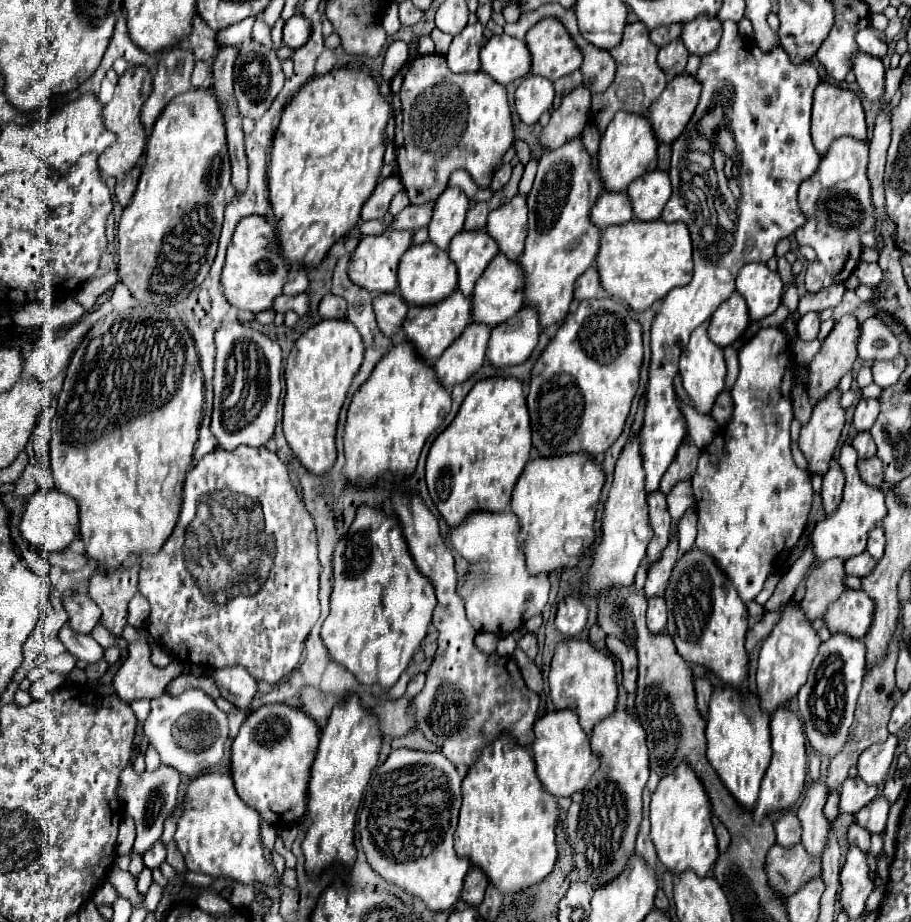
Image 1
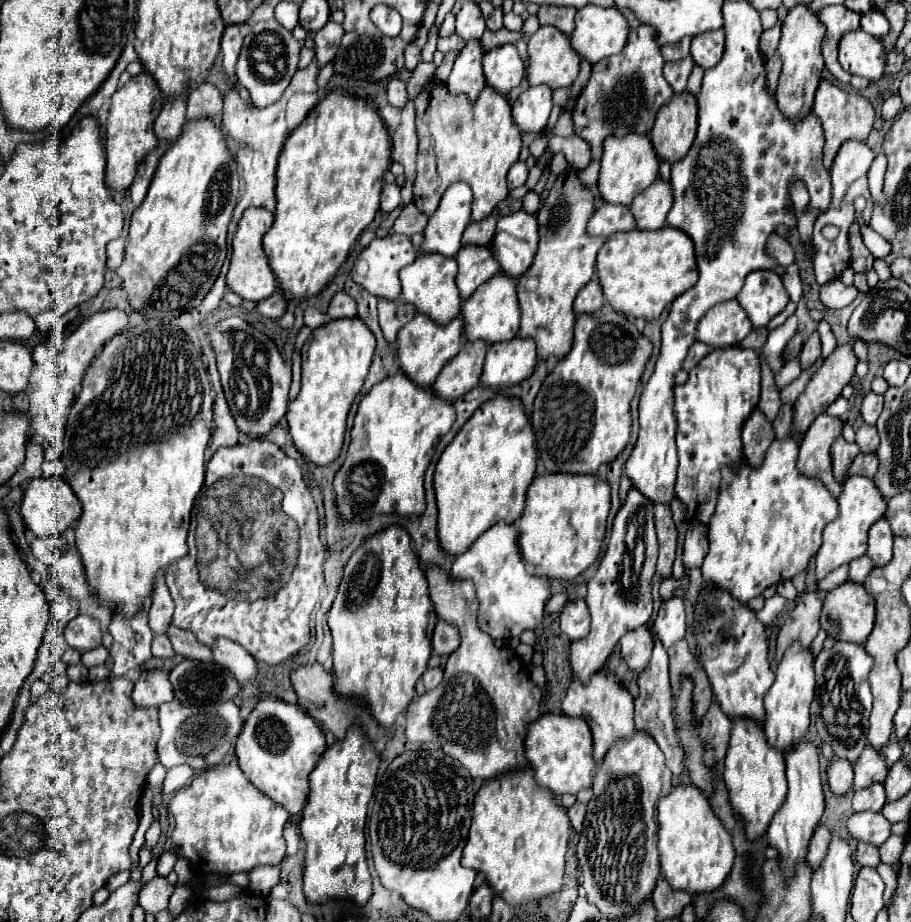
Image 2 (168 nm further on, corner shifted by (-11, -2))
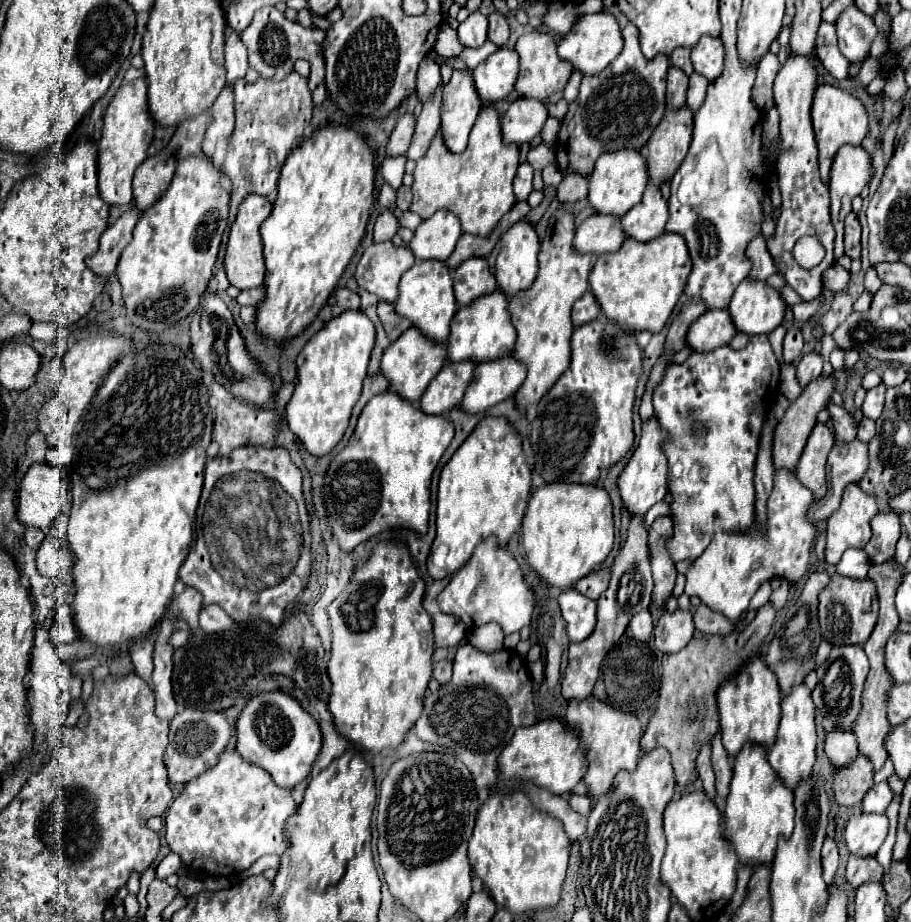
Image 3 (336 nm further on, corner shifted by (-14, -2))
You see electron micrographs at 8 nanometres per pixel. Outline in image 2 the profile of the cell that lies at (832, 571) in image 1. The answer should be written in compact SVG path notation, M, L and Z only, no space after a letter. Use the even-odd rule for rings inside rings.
M805 591L799 597L799 603L811 603L809 607L795 607L791 613L787 613L787 619L783 627L779 629L777 635L777 653L775 653L775 663L781 661L785 649L793 643L799 641L803 647L809 647L811 641L817 637L819 631L819 615L821 615L821 605L825 601L825 591Z

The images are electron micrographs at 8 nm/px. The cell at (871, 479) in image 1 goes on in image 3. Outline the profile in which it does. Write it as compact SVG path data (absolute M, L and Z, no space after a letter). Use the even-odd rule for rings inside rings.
M852 441L852 443L836 443L832 453L828 455L828 493L826 497L822 497L818 503L816 503L816 509L812 509L812 521L822 521L822 519L828 519L838 507L840 507L840 501L842 501L842 493L846 489L848 483L856 483L862 479L862 475L866 473L868 469L868 445L860 443L860 441Z

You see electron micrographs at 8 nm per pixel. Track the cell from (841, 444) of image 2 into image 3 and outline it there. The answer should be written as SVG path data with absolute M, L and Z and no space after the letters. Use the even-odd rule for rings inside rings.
M832 401L828 403L828 411L832 415L832 425L834 425L836 441L838 443L854 441L856 439L856 421L854 421L854 417L846 409L834 405Z

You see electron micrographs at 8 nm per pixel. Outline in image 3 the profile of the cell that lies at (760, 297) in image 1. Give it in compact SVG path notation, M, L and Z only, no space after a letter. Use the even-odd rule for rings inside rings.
M746 277L734 291L728 311L736 329L752 337L770 333L782 323L786 301L780 291L766 281Z

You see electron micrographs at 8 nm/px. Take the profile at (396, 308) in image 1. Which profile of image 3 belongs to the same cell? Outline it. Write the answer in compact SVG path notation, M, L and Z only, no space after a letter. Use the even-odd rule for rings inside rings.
M386 301L378 303L378 317L380 317L380 321L384 325L384 331L386 331L386 335L388 335L390 341L396 341L412 325L412 321L408 321L402 315L398 315L396 309L394 309L394 305L386 303Z

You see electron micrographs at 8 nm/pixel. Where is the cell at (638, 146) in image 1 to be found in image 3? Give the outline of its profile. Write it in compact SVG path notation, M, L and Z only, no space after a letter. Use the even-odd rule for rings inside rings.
M616 149L610 153L602 153L598 157L596 169L590 175L588 199L598 213L610 213L622 217L626 211L630 211L634 205L640 203L646 185L648 185L648 169L644 155L638 149Z

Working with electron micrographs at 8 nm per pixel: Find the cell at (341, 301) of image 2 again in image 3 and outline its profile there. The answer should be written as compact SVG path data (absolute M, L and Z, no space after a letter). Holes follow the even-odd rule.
M342 287L342 289L336 289L336 303L338 303L338 307L342 307L344 311L346 309L360 309L360 297L358 297L358 293L354 293L354 291L350 291L348 287Z

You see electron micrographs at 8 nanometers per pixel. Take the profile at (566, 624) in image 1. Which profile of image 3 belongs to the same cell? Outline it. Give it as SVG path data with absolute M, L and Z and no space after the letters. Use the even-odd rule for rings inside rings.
M568 589L558 597L570 641L584 641L596 625L596 601Z

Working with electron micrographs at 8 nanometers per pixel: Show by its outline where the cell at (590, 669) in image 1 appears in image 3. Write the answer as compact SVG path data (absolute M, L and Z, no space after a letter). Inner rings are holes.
M590 695L586 699L572 699L568 703L566 721L580 729L582 745L588 749L588 771L584 775L584 783L588 785L594 799L612 787L614 775L620 769L636 769L640 757L642 725L634 713L622 707L612 707L608 701L600 701L598 697Z

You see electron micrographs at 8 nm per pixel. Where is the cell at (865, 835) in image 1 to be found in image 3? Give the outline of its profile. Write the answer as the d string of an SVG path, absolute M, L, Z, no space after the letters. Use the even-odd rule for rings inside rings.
M850 855L848 867L846 867L846 879L854 885L860 887L864 881L882 881L882 865L876 861L876 857L860 857L860 855Z

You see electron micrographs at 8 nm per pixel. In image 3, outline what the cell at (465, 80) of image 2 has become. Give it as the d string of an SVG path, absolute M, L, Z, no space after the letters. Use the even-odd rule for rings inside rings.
M454 71L452 79L444 85L442 121L444 141L452 153L460 153L468 145L468 133L478 117L482 103L476 93L472 71Z

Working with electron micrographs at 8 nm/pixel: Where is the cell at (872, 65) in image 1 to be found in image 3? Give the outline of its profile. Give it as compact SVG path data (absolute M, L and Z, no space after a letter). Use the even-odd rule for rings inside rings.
M854 5L838 17L836 33L842 55L850 63L864 63L870 55L870 47L878 31L872 17L864 17L864 13L860 13L860 9L856 9Z

